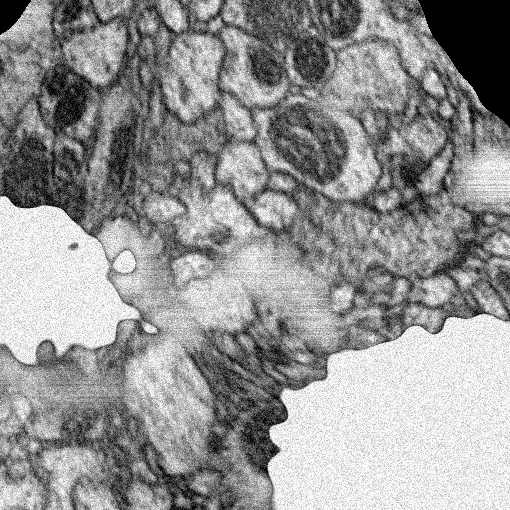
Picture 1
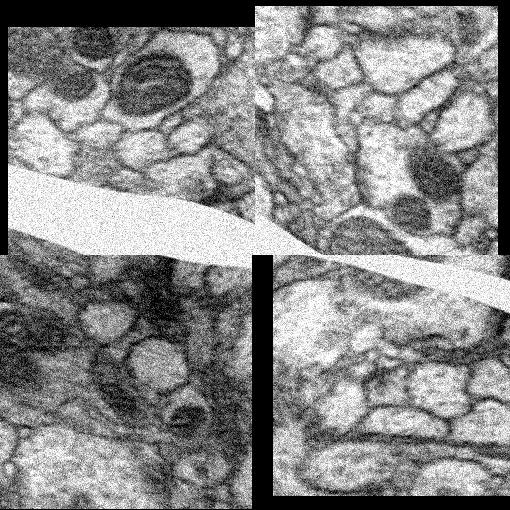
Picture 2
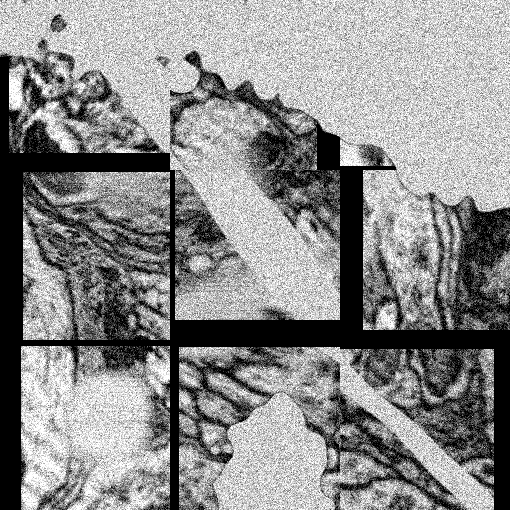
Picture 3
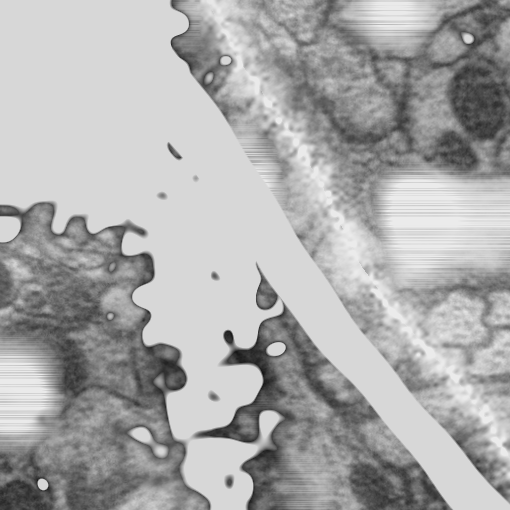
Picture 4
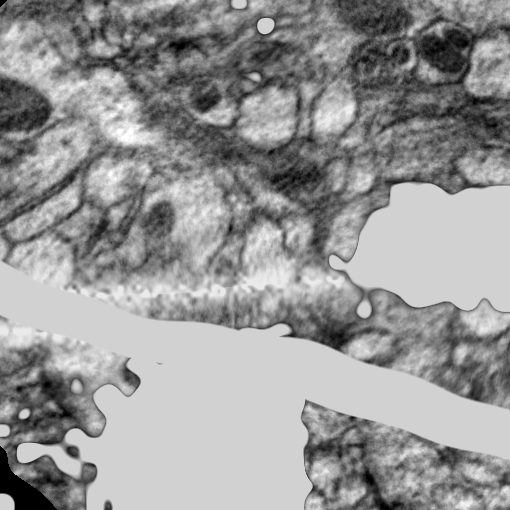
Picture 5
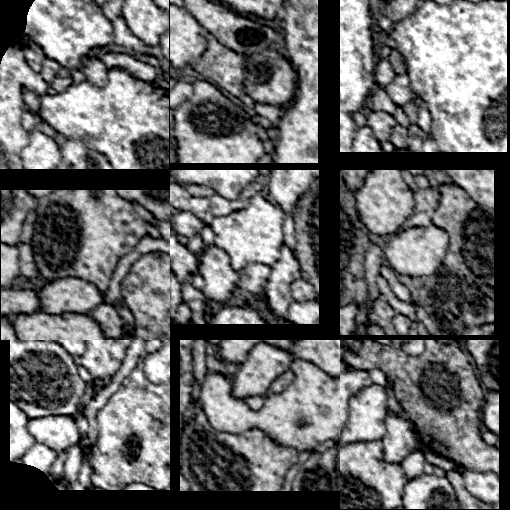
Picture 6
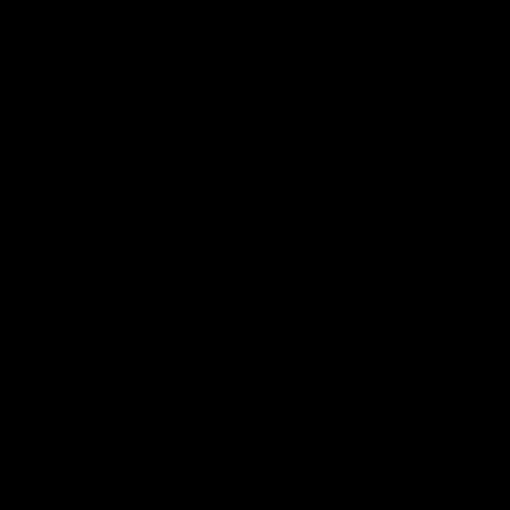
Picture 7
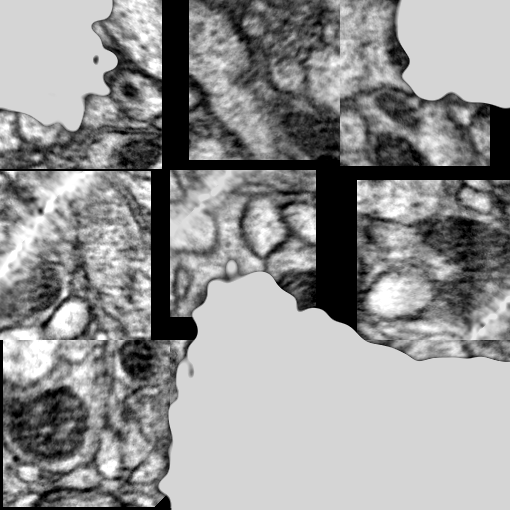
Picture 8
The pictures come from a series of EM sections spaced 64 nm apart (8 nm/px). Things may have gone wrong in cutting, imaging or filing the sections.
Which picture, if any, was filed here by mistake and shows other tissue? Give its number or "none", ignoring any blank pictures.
3

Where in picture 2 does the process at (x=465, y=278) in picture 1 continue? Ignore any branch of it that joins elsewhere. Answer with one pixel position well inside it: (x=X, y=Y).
(x=329, y=12)

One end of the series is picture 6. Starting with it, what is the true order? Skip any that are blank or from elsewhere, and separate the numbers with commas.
6, 8, 4, 5, 2, 1

